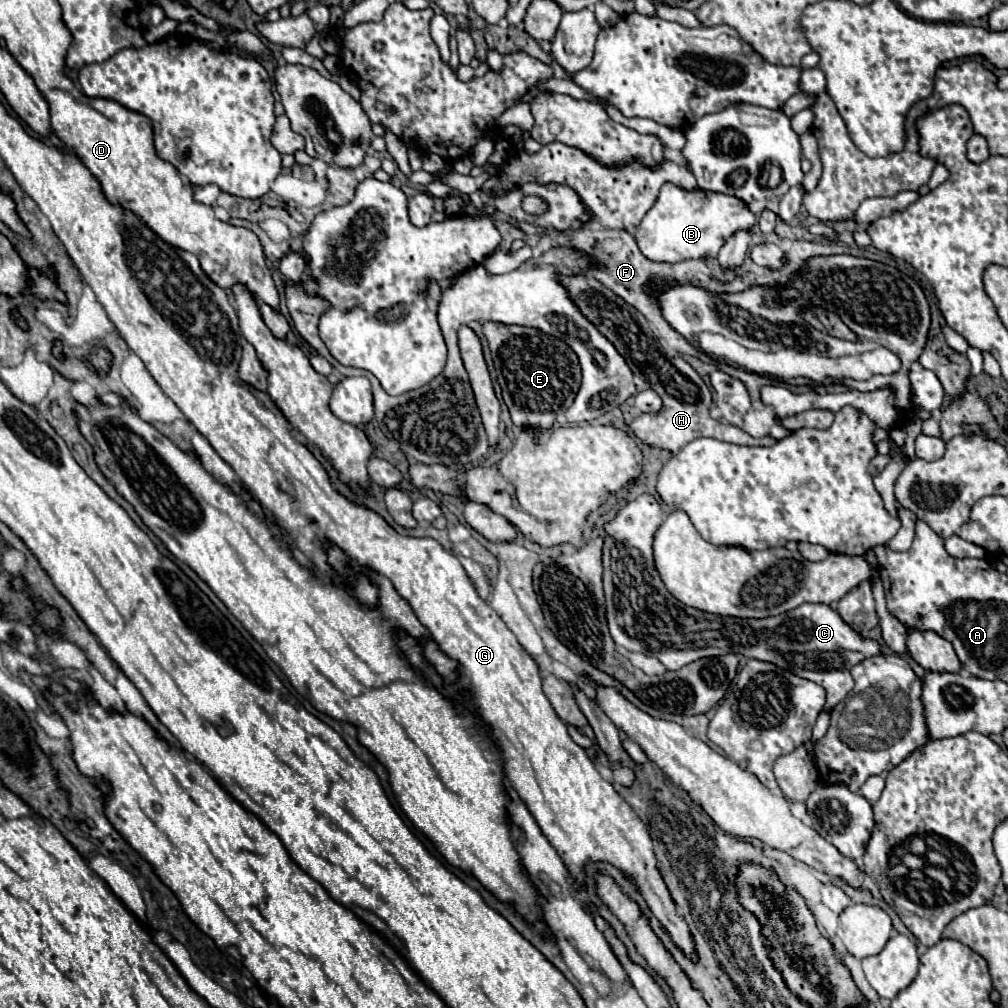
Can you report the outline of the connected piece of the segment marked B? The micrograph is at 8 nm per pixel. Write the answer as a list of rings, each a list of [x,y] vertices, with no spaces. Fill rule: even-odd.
[[[666,183],[660,189],[660,195],[654,207],[646,213],[640,223],[640,231],[636,233],[636,243],[644,257],[650,261],[678,263],[686,259],[706,259],[718,257],[720,247],[734,233],[746,229],[752,231],[756,217],[748,209],[748,205],[732,195],[712,193],[712,191],[684,191],[672,183]]]

